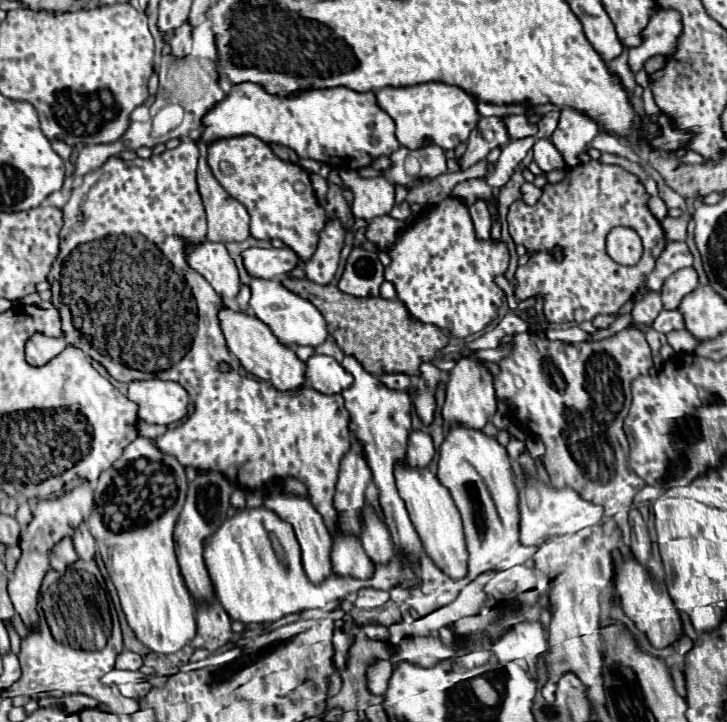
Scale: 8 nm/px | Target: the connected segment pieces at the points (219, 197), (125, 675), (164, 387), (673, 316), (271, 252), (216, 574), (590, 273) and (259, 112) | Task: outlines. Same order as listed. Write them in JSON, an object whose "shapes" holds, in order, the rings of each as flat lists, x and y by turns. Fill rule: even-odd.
{"shapes":[[[203,147,197,167,197,185,207,211,207,239,221,243,245,241,249,237,249,213,213,177]],[[113,669,101,681,105,685,121,685,121,683,127,683,127,681,137,681,141,677,143,677,141,671,121,671,121,669]],[[131,381,129,399,139,405,137,417,145,423,169,425,177,423,187,415,189,395,175,381]],[[661,311,655,317,655,321,653,321,651,327,655,331,659,331,659,333,669,333,673,329,683,329,685,325,683,325,683,319,681,319,679,311]],[[249,247,241,253,245,271,251,277,259,279,273,279,285,273,291,273,291,269,299,263,299,257,291,249,259,249,259,247]],[[265,507,241,509,225,519,217,533,205,541,205,563,219,603,231,619,241,623,267,623,305,609,323,609,349,593,357,593,361,587,389,591,397,583,405,583,405,587,411,589,421,583,419,573,409,571,409,567,401,563,401,557,395,555,389,565,375,569,373,579,357,581,331,575,325,583,311,585,301,567,301,549,293,535,293,527]],[[591,159,569,171,561,183,547,183,533,207,515,201,507,215,509,235,531,253,527,265,515,271,515,297,519,301,543,297,543,315,549,323,583,323,597,315,617,313,635,295,645,275,655,269,655,259,665,249,663,229,649,211,647,199,635,175],[617,225,635,229,643,241,643,257,633,267,615,263,605,251,605,237],[553,247,563,247,563,259,551,255]],[[237,83,223,101,213,105,201,119,201,143,209,145,227,137,255,135,265,143,291,147,301,159,317,159,335,169,361,169,367,161,397,151,393,119,377,107,375,93,357,93,349,87,307,89,291,95,271,95,257,83]]]}

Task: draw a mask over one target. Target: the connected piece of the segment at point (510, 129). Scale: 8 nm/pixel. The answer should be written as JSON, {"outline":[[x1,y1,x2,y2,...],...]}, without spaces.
{"outline":[[505,115,501,121,511,139,523,139,523,137,537,133,537,127,531,125,525,115]]}

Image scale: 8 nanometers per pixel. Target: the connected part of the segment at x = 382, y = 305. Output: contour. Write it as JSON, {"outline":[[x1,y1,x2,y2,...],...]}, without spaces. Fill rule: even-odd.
{"outline":[[283,277,283,285,291,289,295,295,311,301,319,313,327,321,329,335,337,341,345,355,355,357,365,371,373,375,383,373,407,373,417,375,417,367,421,359,435,359,435,353,441,351,449,339,447,335,435,327,417,321,409,315,407,307,399,299,383,299,383,297,353,297,337,289,337,285,317,285,309,279]]}

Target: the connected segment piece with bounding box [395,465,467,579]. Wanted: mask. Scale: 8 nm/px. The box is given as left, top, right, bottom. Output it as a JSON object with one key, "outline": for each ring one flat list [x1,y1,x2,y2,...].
{"outline":[[397,465,395,479,399,495,405,501,405,507,419,533,425,553,451,579,467,577,467,549,463,539,461,517,449,491,439,483,439,479,429,469,411,469,407,465]]}

